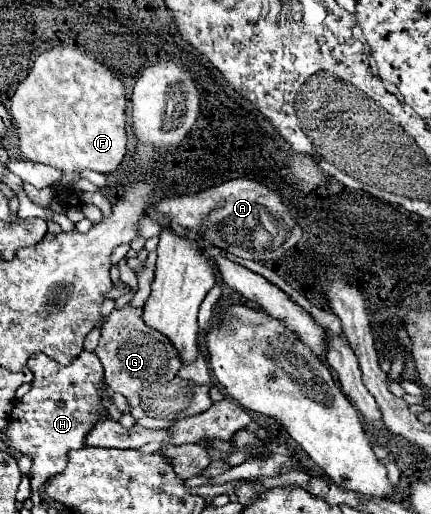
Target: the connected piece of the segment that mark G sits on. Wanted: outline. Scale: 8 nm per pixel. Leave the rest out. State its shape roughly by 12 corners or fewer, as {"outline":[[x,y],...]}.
{"outline":[[114,310],[96,346],[104,380],[130,406],[140,390],[172,380],[174,346]]}

